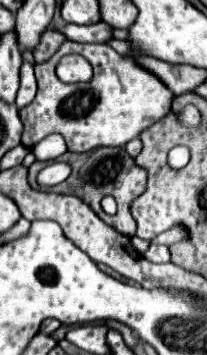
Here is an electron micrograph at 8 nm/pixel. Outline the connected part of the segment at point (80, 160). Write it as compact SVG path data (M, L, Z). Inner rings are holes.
M98 147L98 149L92 149L88 153L70 153L66 151L60 161L68 163L72 167L72 173L70 177L56 185L56 187L42 187L36 183L36 175L38 171L44 167L44 163L36 161L32 167L30 167L30 173L28 173L28 181L32 185L32 189L36 191L56 191L56 193L66 193L66 195L76 195L80 197L88 207L92 207L92 211L96 211L96 215L106 223L106 225L112 225L116 231L132 237L134 231L136 231L136 223L130 215L130 203L140 195L144 193L146 189L146 171L142 167L138 167L134 163L134 159L122 149L122 147ZM106 195L112 195L118 203L118 213L116 215L106 215L102 209L100 209L100 201L102 197Z

